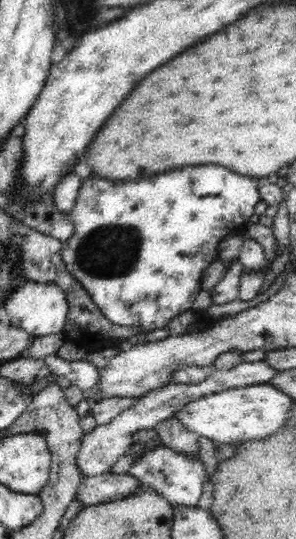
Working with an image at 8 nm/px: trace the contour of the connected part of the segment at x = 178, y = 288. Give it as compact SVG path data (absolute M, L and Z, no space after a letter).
M204 165L204 167L182 167L182 169L166 171L162 175L154 175L150 179L142 179L142 181L86 178L81 181L76 205L69 212L74 224L74 233L63 243L62 258L64 264L66 264L67 270L82 284L82 287L86 288L94 303L102 310L104 318L108 318L113 324L126 327L140 327L146 331L162 329L174 317L178 317L180 313L191 309L196 295L202 290L200 285L202 273L214 261L218 260L217 250L220 242L232 235L244 236L248 224L246 219L252 217L256 203L260 203L258 183L261 180L265 179L236 175L230 169L226 169L226 167L210 167L210 165Z

